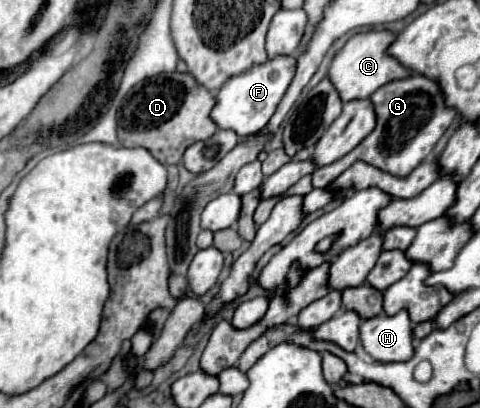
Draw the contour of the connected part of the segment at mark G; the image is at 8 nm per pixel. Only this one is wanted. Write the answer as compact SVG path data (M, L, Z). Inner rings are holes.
M413 73L407 79L397 79L379 87L371 95L371 101L377 109L375 131L345 157L333 161L331 165L317 167L313 171L313 187L327 187L331 181L335 181L335 177L339 177L339 173L343 173L343 169L351 167L355 161L365 161L387 173L407 177L423 159L427 159L437 141L443 137L443 133L451 127L453 119L457 117L457 109L447 107L439 83L417 73Z

